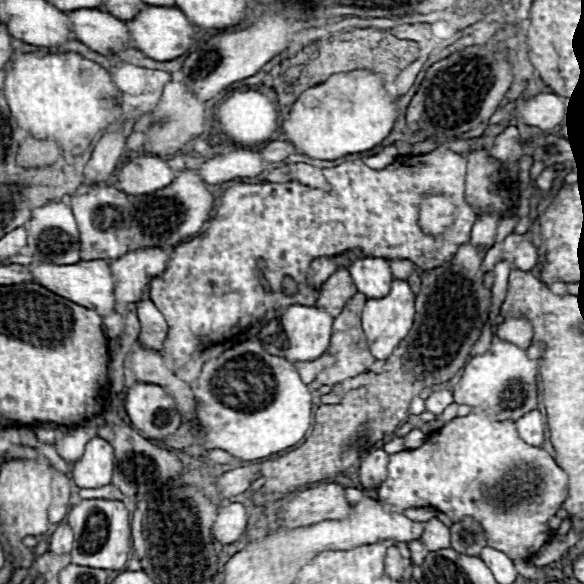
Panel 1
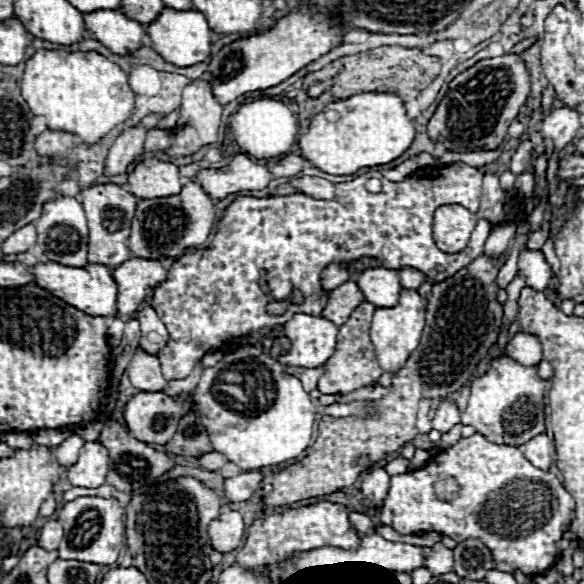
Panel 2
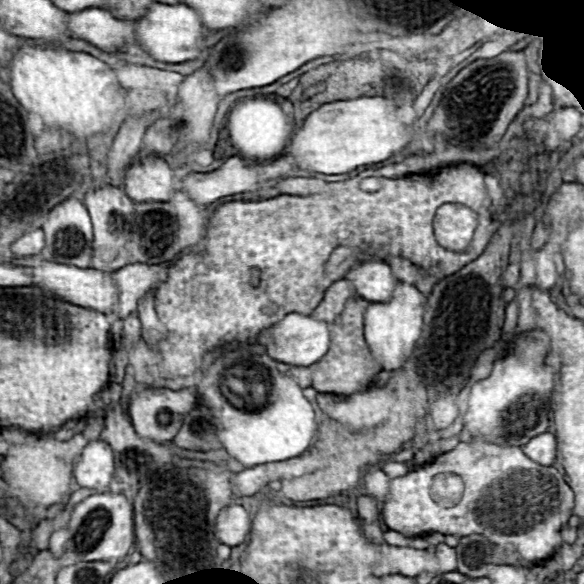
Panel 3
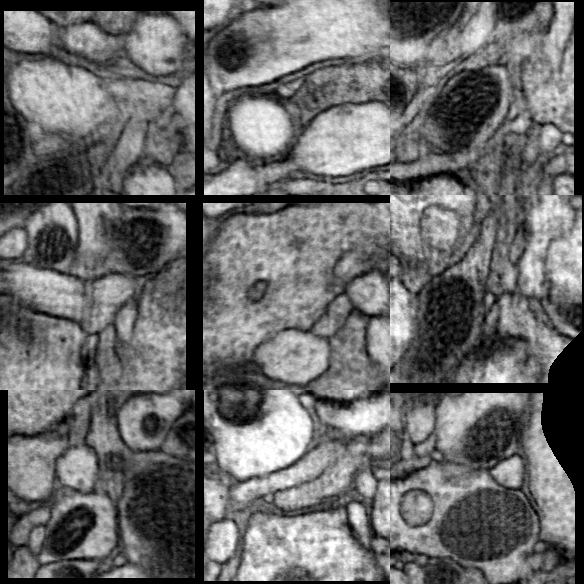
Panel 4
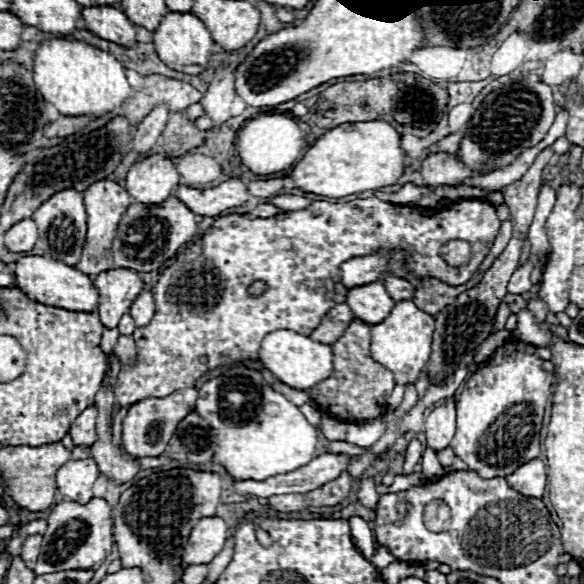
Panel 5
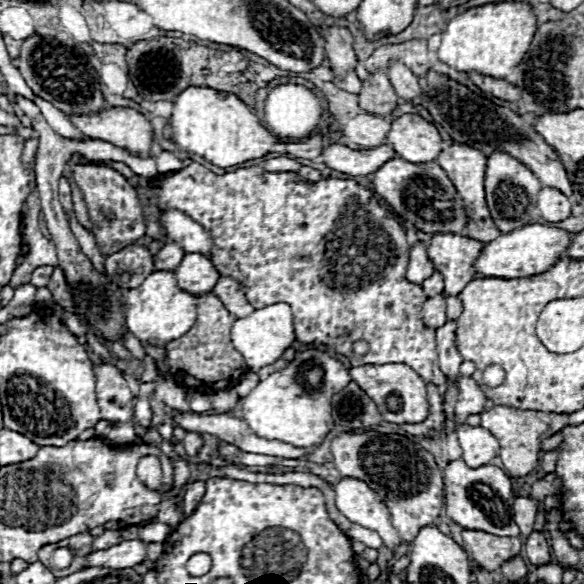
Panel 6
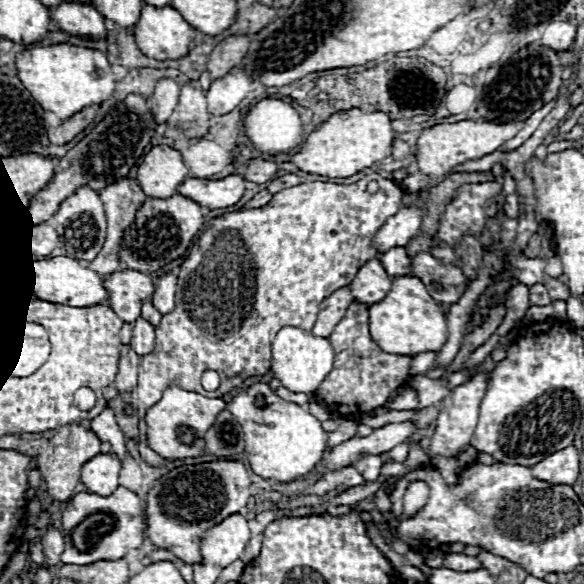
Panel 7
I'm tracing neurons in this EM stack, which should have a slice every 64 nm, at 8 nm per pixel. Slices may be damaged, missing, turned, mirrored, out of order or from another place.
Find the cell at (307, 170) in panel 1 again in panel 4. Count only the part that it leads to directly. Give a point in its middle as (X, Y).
(299, 187)

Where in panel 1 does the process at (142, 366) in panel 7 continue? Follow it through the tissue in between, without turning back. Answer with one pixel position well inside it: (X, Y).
(214, 286)

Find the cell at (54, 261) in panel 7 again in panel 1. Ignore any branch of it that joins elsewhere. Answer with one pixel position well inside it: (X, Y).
(89, 284)

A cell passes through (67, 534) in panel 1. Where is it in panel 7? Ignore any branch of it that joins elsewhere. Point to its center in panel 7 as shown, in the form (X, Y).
(54, 544)

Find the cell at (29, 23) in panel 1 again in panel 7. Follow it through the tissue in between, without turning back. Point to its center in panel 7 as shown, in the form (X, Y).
(19, 17)

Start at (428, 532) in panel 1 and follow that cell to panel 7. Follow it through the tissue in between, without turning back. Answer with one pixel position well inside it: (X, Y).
(455, 561)

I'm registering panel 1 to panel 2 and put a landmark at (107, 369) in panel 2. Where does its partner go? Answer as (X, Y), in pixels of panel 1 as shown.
(106, 358)

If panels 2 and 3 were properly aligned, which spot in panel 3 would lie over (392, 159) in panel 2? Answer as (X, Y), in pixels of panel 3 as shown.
(391, 158)

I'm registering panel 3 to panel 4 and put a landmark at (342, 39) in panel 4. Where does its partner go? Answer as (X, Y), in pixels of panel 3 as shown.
(331, 37)

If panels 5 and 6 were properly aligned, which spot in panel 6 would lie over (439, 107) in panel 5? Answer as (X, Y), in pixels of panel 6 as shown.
(133, 67)

